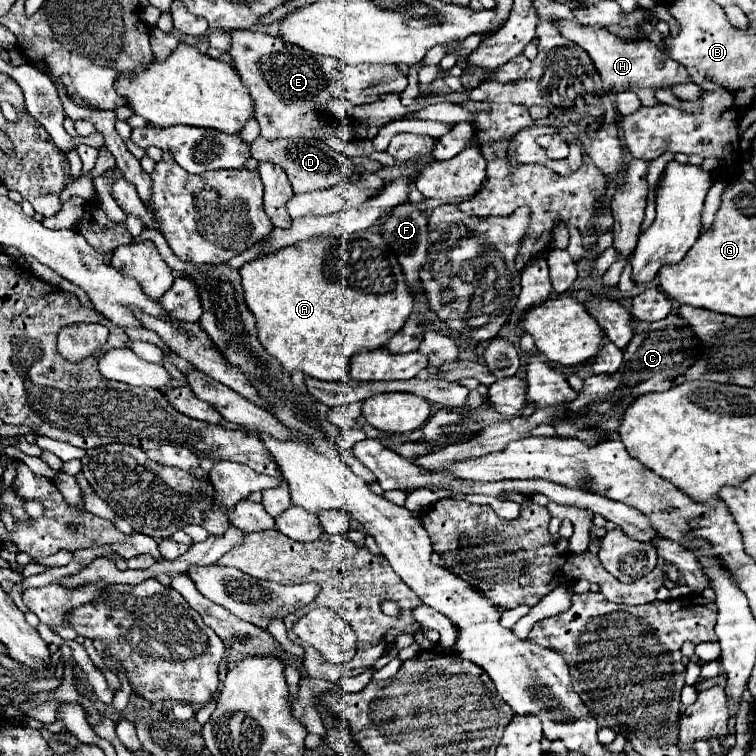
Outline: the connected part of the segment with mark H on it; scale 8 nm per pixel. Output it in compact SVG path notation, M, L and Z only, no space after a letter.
M557 19L557 27L563 37L571 39L575 45L579 45L589 53L597 73L601 75L605 91L611 95L617 95L633 87L659 87L663 83L687 81L685 67L669 59L655 43L647 39L617 39L609 31L603 31L603 27L587 27L587 25L579 25L563 19Z

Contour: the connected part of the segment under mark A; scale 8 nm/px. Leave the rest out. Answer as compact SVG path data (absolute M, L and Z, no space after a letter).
M379 229L285 247L275 255L245 263L241 279L247 307L257 319L261 345L289 373L303 371L321 381L341 381L349 377L351 361L351 377L357 381L392 381L411 379L427 367L427 357L417 351L395 355L379 347L405 325L415 305L399 259Z

